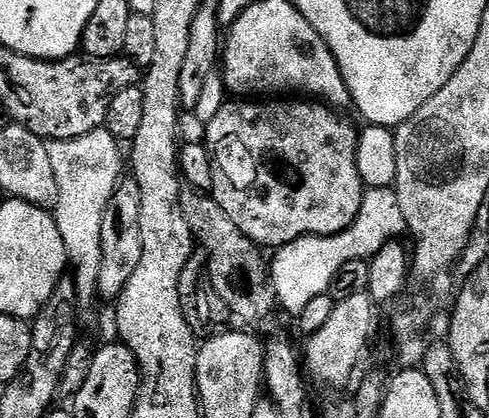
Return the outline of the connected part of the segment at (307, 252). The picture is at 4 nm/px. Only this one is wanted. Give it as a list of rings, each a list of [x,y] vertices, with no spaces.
[[[388,186],[366,189],[359,216],[343,232],[297,238],[280,247],[274,253],[277,255],[272,255],[273,287],[277,293],[278,307],[282,311],[285,309],[289,316],[295,316],[303,312],[315,296],[329,293],[334,303],[339,303],[347,300],[347,296],[366,293],[371,280],[371,268],[366,260],[379,252],[383,244],[400,239],[405,233],[403,208],[399,208],[396,189]]]

